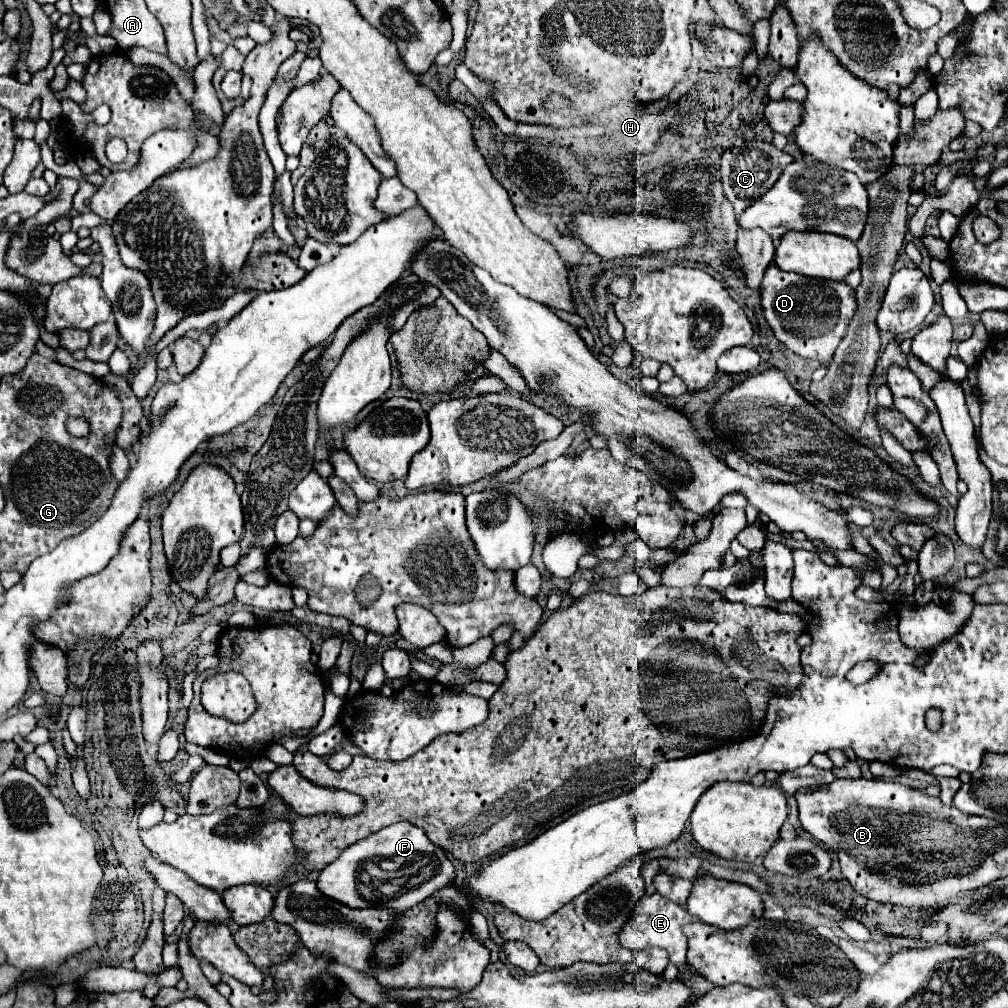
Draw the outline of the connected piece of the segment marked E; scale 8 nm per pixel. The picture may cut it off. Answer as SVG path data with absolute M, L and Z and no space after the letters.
M654 893L650 897L642 897L636 903L636 909L634 909L630 921L626 923L626 927L620 933L620 943L632 951L648 949L648 947L666 949L670 955L670 963L676 967L684 967L686 965L686 935L684 935L682 927L688 923L694 923L694 921L698 921L698 919L690 917L682 905L662 897L660 893Z

